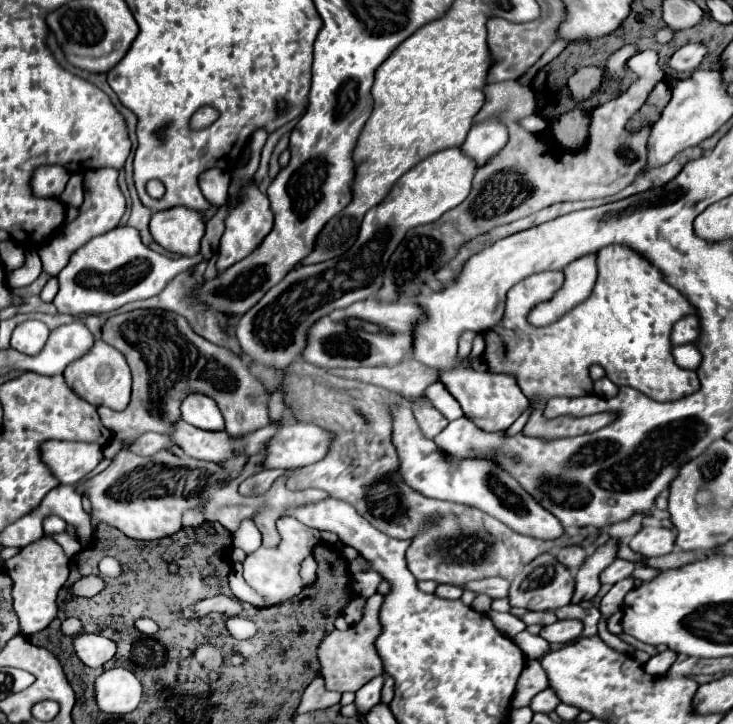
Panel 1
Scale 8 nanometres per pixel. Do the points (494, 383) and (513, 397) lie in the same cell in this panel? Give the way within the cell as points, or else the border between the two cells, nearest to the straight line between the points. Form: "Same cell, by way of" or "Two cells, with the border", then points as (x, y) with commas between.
Same cell, by way of (504, 390)

